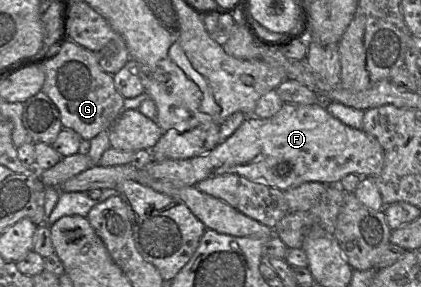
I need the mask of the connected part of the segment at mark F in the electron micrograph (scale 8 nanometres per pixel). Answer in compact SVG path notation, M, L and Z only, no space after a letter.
M322 102L312 104L312 105L298 105L298 104L290 104L284 103L282 108L272 117L261 119L256 116L247 116L246 119L241 123L241 125L224 141L219 143L214 149L200 156L196 156L193 158L188 158L184 160L164 160L164 161L152 161L149 165L144 168L135 168L131 164L128 165L118 165L112 167L104 167L101 165L94 165L91 168L79 173L78 175L72 177L67 180L60 186L61 192L88 192L93 189L115 189L117 184L131 180L142 185L149 185L151 182L155 181L168 181L172 183L176 187L186 187L186 186L196 186L200 181L216 177L224 174L237 174L239 176L245 177L252 181L263 181L271 187L277 188L281 191L288 190L290 188L296 187L302 183L306 182L319 182L327 185L339 185L340 180L345 177L347 174L356 174L361 177L375 177L379 175L382 171L384 164L384 154L383 149L376 138L367 134L362 129L351 128L342 122L340 122L337 118L333 117L327 110L325 105Z

